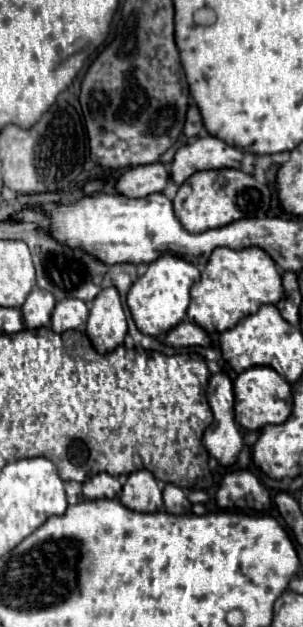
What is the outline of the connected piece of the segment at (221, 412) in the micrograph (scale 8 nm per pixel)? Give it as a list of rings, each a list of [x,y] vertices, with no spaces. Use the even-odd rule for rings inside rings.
[[[214,373],[206,389],[208,403],[214,415],[202,443],[222,465],[232,465],[242,447],[240,427],[234,421],[234,391],[226,373]]]

